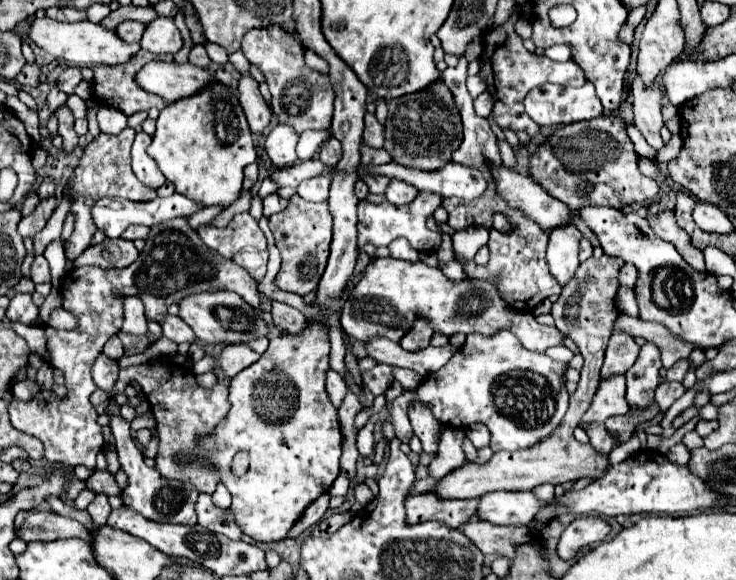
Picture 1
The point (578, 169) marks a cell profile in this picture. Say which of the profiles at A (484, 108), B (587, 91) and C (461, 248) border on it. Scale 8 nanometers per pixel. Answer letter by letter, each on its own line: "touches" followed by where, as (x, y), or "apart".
A: apart
B: touches (580, 120)
C: apart

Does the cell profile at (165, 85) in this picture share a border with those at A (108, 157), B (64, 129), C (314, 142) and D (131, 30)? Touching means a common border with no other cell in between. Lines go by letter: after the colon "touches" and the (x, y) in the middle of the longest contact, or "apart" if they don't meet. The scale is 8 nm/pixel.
A: apart
B: apart
C: apart
D: apart

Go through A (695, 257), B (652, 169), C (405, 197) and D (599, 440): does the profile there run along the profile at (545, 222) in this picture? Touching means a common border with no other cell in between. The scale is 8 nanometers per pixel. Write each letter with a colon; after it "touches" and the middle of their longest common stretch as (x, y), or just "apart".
A: apart
B: apart
C: apart
D: apart

